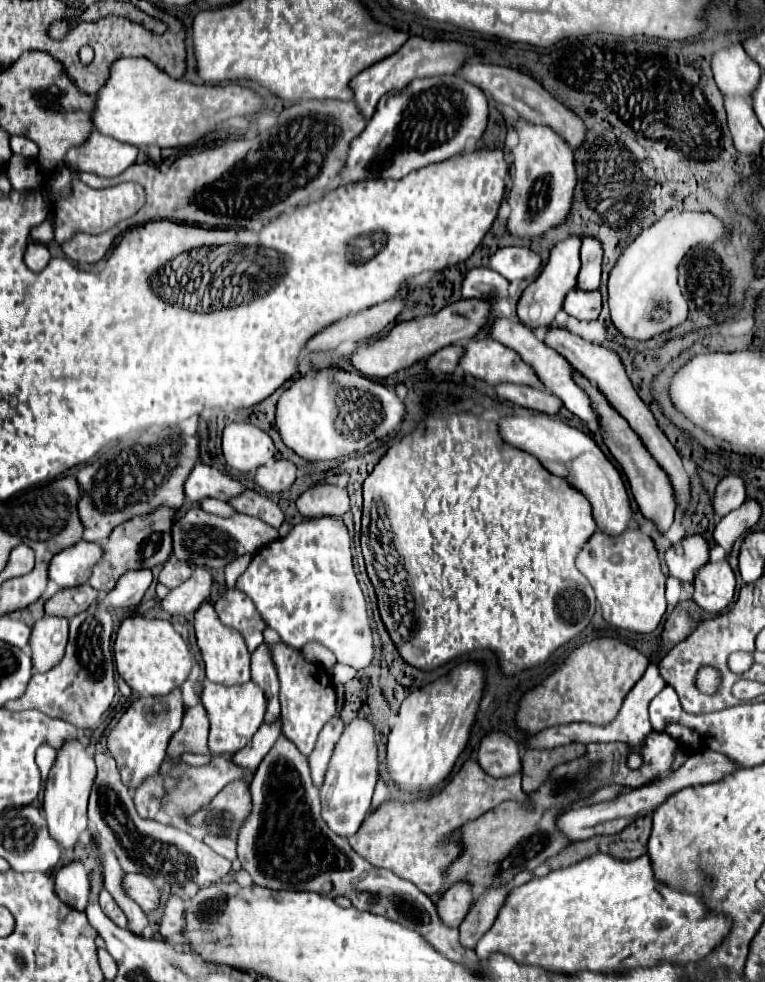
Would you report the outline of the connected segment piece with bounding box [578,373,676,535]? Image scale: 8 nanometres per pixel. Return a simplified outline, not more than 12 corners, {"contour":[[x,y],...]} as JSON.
{"contour":[[578,379],[610,437],[602,433],[628,477],[642,515],[666,535],[676,505],[668,477],[654,465],[630,425]]}

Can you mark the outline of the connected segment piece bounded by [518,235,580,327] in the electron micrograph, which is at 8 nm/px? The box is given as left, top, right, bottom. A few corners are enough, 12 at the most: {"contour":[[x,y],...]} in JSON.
{"contour":[[580,237],[550,251],[520,301],[518,317],[546,327],[580,271]]}

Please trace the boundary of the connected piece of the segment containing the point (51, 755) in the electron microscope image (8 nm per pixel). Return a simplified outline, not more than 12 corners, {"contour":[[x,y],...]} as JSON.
{"contour":[[48,745],[36,751],[36,765],[42,781],[48,779],[56,751]]}

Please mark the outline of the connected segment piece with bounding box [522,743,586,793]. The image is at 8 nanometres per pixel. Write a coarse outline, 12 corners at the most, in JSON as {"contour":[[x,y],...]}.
{"contour":[[586,747],[528,749],[522,755],[522,789],[530,793],[554,765],[580,757]]}

